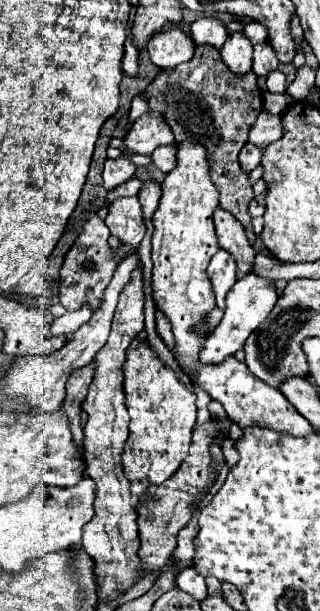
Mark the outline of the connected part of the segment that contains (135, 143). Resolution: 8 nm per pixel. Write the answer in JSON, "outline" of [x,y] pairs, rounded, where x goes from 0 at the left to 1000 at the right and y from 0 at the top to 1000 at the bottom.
{"outline":[[[450,185],[388,224],[388,241],[438,254],[475,254],[488,241],[531,234],[544,234],[544,221],[494,185]]]}

